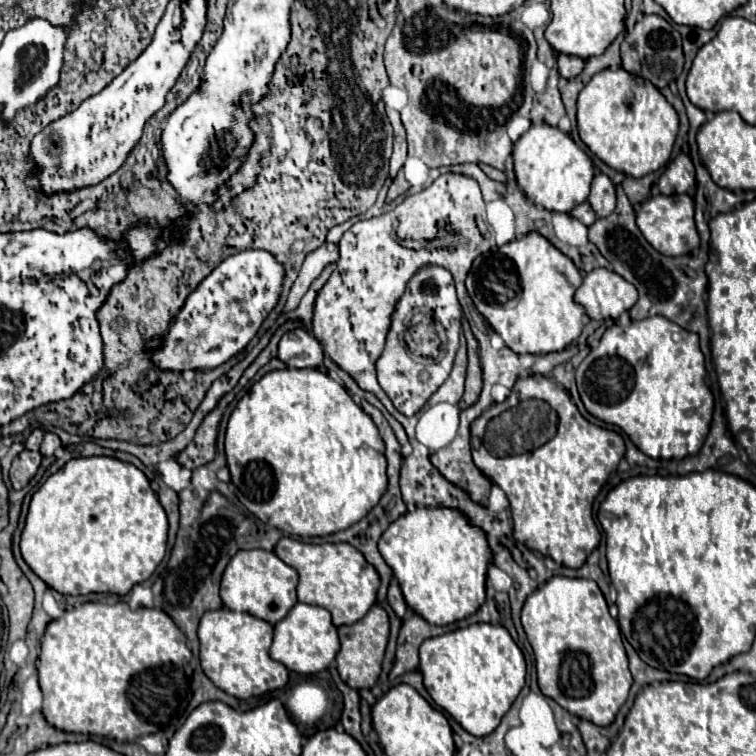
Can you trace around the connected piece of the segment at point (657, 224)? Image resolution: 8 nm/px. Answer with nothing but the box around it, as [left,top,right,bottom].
[636,194,700,256]

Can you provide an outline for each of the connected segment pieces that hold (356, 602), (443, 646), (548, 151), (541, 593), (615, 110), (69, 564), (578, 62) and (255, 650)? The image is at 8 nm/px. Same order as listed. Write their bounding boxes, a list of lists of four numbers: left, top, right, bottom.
[[274,538,380,626],[418,624,526,736],[512,124,594,214],[520,576,632,726],[576,68,678,178],[20,458,166,596],[558,54,584,78],[198,608,288,700]]

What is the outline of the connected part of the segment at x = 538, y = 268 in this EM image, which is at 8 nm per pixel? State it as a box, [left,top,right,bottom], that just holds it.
[466,232,586,354]

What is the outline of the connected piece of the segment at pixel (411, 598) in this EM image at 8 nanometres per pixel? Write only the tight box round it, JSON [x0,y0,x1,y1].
[378,508,492,626]

